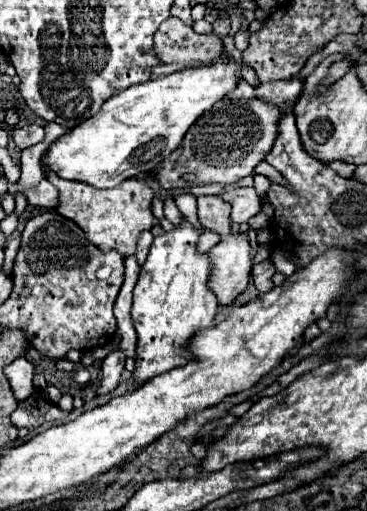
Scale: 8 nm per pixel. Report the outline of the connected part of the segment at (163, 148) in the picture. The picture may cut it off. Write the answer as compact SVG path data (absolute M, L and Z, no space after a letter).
M219 58L209 64L191 66L167 76L159 76L155 80L133 84L121 94L109 98L109 102L105 102L93 118L87 118L85 122L81 122L81 126L75 126L65 136L61 136L55 144L51 144L43 156L43 162L61 178L87 182L99 188L113 188L121 184L125 178L137 176L139 172L151 172L173 150L179 148L185 132L205 110L209 110L215 102L223 100L231 90L235 90L237 82L241 80L241 70L245 66L247 64L243 60L235 62L233 58Z

